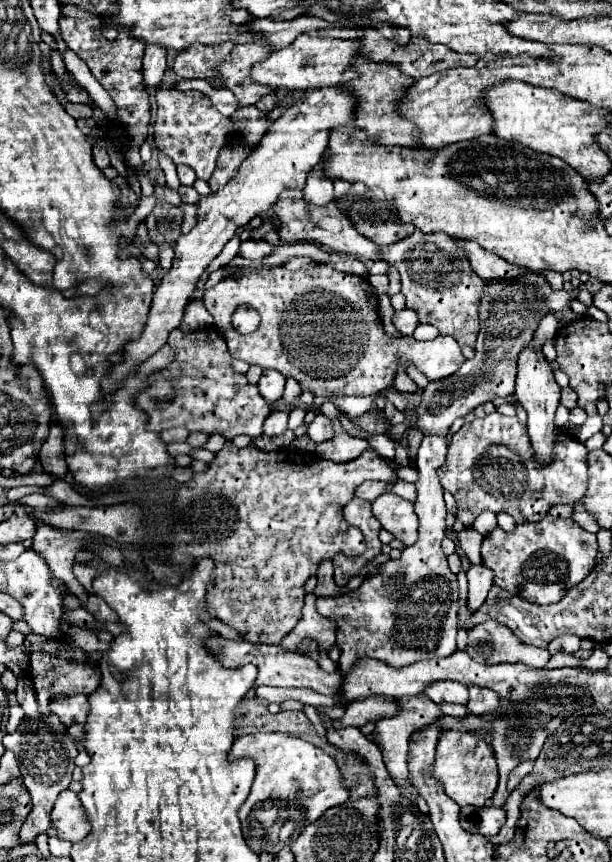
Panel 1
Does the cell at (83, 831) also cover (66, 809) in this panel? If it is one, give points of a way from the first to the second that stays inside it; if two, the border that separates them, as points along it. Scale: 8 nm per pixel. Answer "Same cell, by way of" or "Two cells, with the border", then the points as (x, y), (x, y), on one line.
Same cell, by way of (75, 820)

